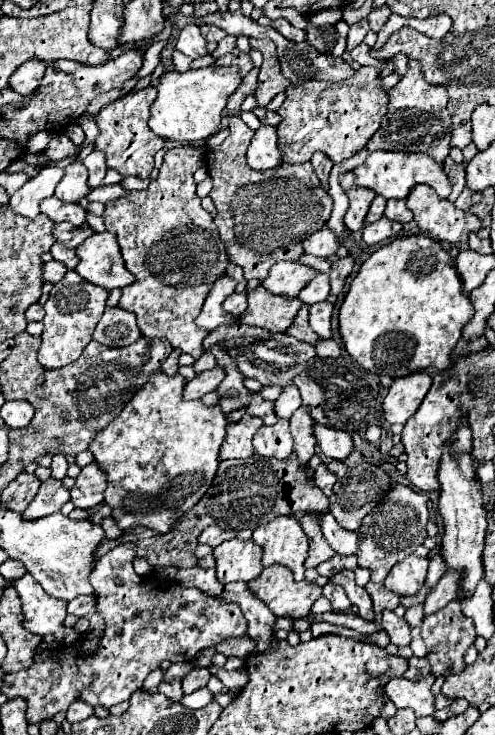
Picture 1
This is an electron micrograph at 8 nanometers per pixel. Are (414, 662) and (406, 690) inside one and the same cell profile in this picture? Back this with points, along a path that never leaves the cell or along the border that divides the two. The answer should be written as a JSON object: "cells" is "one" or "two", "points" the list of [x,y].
{"cells":"two","points":[[404,676],[410,680],[417,680],[423,679],[424,676],[430,675],[431,673]]}

